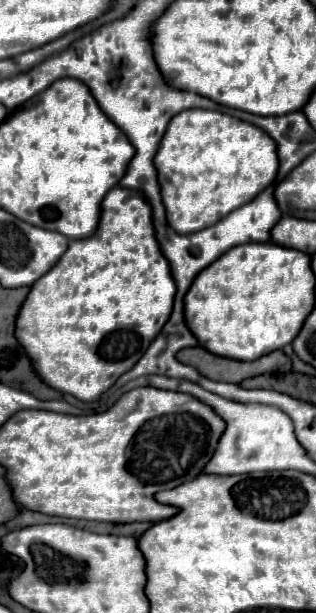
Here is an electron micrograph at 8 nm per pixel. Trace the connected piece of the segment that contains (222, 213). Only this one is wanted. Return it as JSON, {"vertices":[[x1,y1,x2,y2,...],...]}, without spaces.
{"vertices":[[186,109,172,117,160,149,154,157,158,169,158,181,162,187,162,201,166,207,166,219,178,233,194,233,210,227,226,217,230,211,250,203,262,189,274,183,278,173,278,153,274,141,252,123,222,115,208,109]]}

